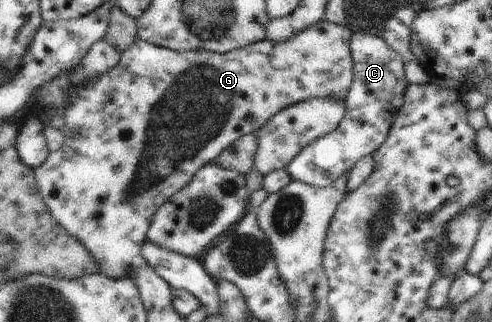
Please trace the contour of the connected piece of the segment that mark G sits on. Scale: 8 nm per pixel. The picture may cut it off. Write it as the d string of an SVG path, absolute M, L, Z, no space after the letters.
M323 19L323 21L313 24L309 29L301 31L301 33L293 36L293 39L285 41L285 43L273 43L273 41L265 39L224 54L204 49L178 52L167 49L166 47L157 47L152 43L143 41L141 38L137 38L133 42L133 45L130 45L125 50L125 53L122 53L119 63L115 67L112 67L111 71L107 71L105 75L101 75L97 79L87 81L85 85L79 85L77 89L71 89L71 81L69 81L71 71L65 71L59 77L50 79L47 83L43 83L39 89L35 90L35 95L37 95L39 105L45 105L49 109L57 110L63 107L65 128L62 129L62 132L65 135L65 141L63 147L51 152L45 163L34 169L35 181L41 191L43 203L51 211L53 219L61 227L65 227L65 231L69 235L73 235L77 241L81 241L85 249L93 255L93 259L97 259L99 274L103 274L111 279L125 277L123 273L128 268L134 266L140 259L140 253L143 249L142 245L147 240L147 231L157 209L174 193L183 189L199 169L205 164L213 162L225 147L229 147L229 145L235 143L240 137L261 129L269 121L270 117L277 115L279 111L283 111L287 107L301 103L301 101L309 101L309 99L317 98L325 99L325 97L343 101L343 103L347 101L347 93L349 93L351 85L353 85L354 76L350 48L352 34L349 27L329 23L329 21Z

